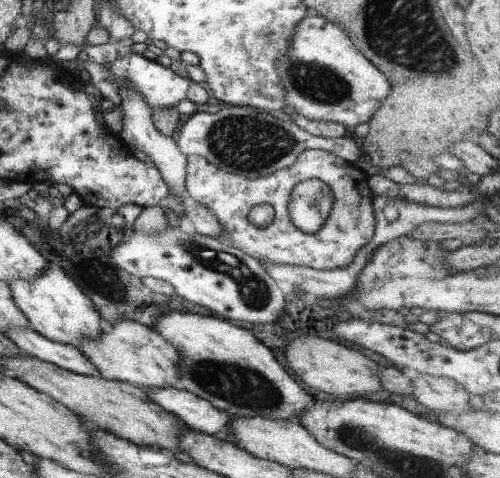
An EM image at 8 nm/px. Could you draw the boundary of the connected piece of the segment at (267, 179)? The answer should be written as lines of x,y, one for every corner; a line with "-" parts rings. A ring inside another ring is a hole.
325,150
304,151
297,156
292,166
254,180
222,170
196,154
187,157
186,164
186,189
190,197
208,207
218,217
223,228
223,238
229,238
230,246
262,264
306,266
313,270
347,268
355,260
356,254
373,238
375,216
371,201
374,193
368,186
368,178
369,175
360,167
-
310,178
318,178
328,184
334,197
326,222
315,234
305,234
296,228
288,212
292,189
298,182
-
258,203
273,206
275,218
272,224
260,227
250,222
248,211

